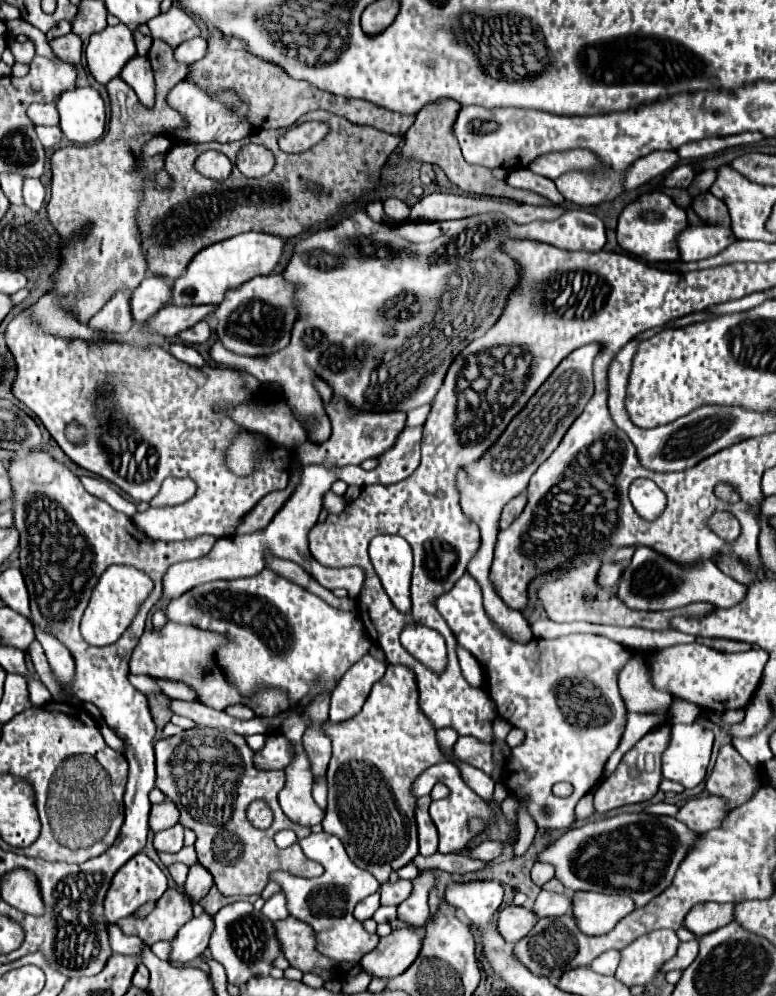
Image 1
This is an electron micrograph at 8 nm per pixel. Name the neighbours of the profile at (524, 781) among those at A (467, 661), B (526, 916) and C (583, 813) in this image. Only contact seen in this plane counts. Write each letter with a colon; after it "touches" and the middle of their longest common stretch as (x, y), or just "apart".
A: touches (474, 657)
B: apart
C: touches (576, 804)

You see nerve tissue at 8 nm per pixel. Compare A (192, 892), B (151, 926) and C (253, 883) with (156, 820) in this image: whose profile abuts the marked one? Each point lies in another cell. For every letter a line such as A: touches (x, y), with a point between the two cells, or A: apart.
A: apart
B: apart
C: touches (175, 808)

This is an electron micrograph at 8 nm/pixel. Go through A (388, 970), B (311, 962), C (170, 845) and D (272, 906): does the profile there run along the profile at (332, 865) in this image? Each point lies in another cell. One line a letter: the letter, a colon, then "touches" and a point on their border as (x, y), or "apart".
A: touches (369, 951)
B: touches (314, 938)
C: apart
D: touches (285, 902)

